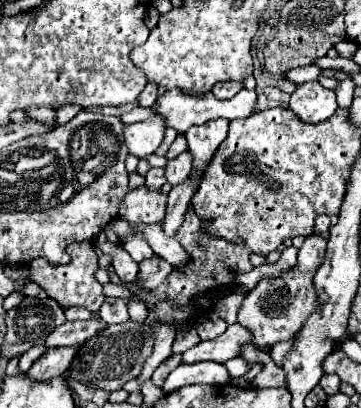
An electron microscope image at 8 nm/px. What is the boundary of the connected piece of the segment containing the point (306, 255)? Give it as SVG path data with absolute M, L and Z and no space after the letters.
M315 234L307 236L303 246L299 248L297 268L289 270L287 274L275 280L265 278L245 296L245 302L239 310L239 324L247 326L253 332L253 340L257 346L273 346L281 340L291 340L301 330L311 310L315 310L317 300L315 300L313 276L323 262L325 246L327 246L327 240L323 240L321 236L315 236Z

